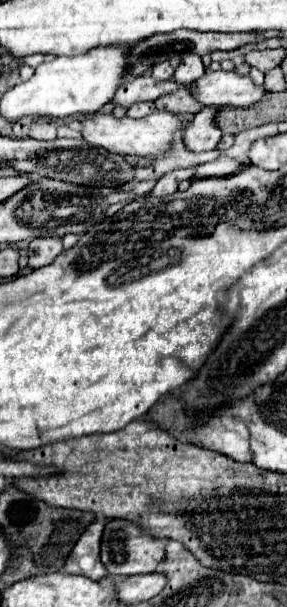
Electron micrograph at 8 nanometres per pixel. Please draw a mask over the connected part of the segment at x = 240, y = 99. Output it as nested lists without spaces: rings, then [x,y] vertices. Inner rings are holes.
[[[210,70],[190,86],[190,92],[204,106],[244,108],[256,104],[266,94],[266,88],[256,86],[248,74],[238,74],[234,70]]]

